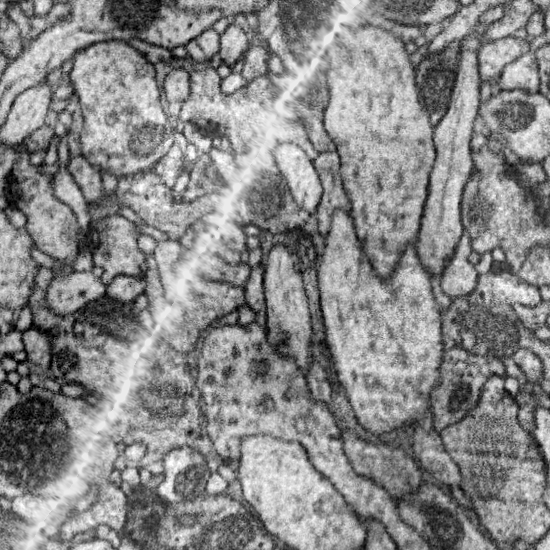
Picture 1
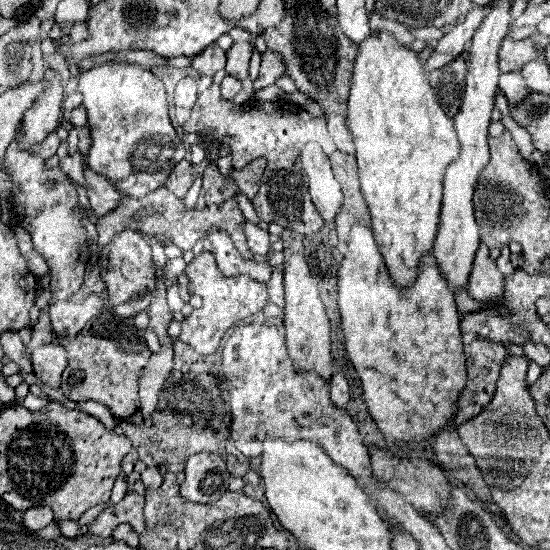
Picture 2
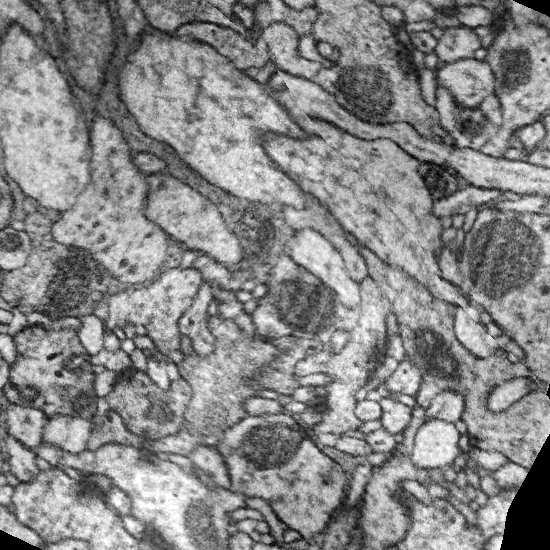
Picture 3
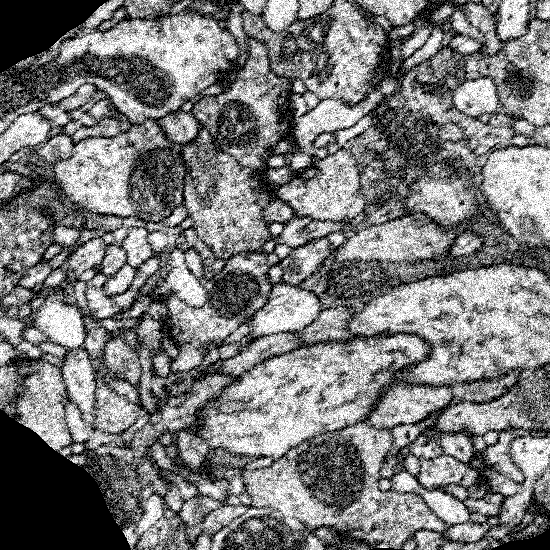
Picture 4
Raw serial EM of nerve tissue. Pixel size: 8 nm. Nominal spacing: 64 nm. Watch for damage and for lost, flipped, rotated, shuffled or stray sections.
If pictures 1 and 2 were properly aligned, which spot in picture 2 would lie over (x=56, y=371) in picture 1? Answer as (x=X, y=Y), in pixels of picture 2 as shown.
(x=64, y=386)

